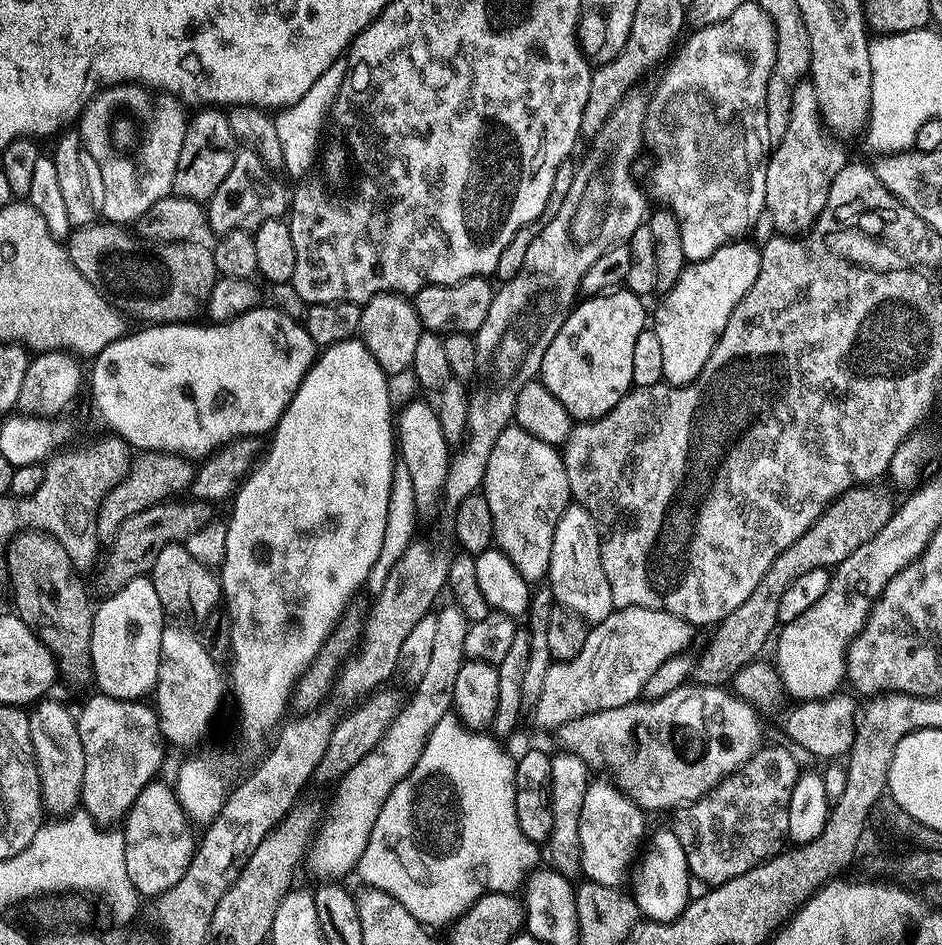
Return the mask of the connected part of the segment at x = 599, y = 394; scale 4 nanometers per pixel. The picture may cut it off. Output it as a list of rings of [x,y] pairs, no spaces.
[[[613,290],[598,296],[581,299],[572,313],[562,322],[562,330],[554,334],[554,342],[546,346],[546,354],[542,358],[539,380],[566,406],[573,421],[583,422],[602,418],[627,392],[632,391],[634,385],[634,342],[638,334],[646,327],[650,320],[650,312],[644,309],[645,301],[641,297],[627,290]]]

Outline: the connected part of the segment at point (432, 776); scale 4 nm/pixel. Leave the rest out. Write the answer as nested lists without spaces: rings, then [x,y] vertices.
[[[455,714],[442,717],[434,726],[434,730],[428,735],[426,746],[410,774],[406,774],[390,790],[378,818],[374,822],[374,830],[370,834],[370,842],[366,842],[366,850],[362,858],[357,862],[354,872],[365,880],[369,889],[377,892],[385,892],[394,897],[414,919],[419,920],[425,926],[432,924],[451,925],[463,912],[468,911],[471,904],[475,904],[479,896],[484,896],[488,892],[510,892],[515,893],[523,885],[529,872],[537,867],[536,859],[540,856],[541,849],[537,845],[530,843],[522,834],[518,826],[518,814],[514,810],[514,794],[516,793],[516,765],[512,758],[508,758],[491,740],[484,736],[483,731],[473,730]]]

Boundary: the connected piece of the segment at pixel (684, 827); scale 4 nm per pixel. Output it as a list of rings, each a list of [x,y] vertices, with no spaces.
[[[768,746],[761,747],[760,751],[752,756],[751,760],[739,769],[733,776],[728,776],[713,792],[709,792],[702,800],[696,801],[694,811],[696,811],[696,820],[684,817],[684,814],[676,820],[674,831],[678,842],[682,842],[682,850],[686,850],[686,858],[688,859],[688,871],[693,877],[696,876],[700,880],[705,880],[705,885],[715,886],[718,884],[725,884],[730,882],[730,878],[738,878],[740,874],[746,874],[748,870],[754,866],[764,863],[769,860],[771,856],[777,856],[778,853],[785,851],[786,841],[788,840],[788,827],[790,826],[790,794],[794,794],[794,782],[799,778],[802,771],[801,765],[796,765],[796,760],[784,748],[768,748]]]

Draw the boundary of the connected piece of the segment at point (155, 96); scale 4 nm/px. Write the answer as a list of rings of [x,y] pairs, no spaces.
[[[114,84],[111,88],[103,88],[101,92],[96,93],[91,100],[84,106],[84,111],[78,120],[78,131],[82,141],[83,151],[86,153],[87,159],[96,163],[96,172],[100,175],[100,196],[98,195],[98,208],[102,213],[105,221],[122,224],[125,226],[139,221],[142,214],[146,214],[146,210],[150,210],[150,206],[154,206],[154,202],[158,202],[158,198],[169,195],[172,192],[172,183],[174,182],[174,170],[178,166],[178,154],[182,154],[182,146],[186,138],[186,130],[190,119],[189,113],[186,111],[185,105],[177,100],[174,96],[169,96],[167,92],[153,90],[142,84]]]

